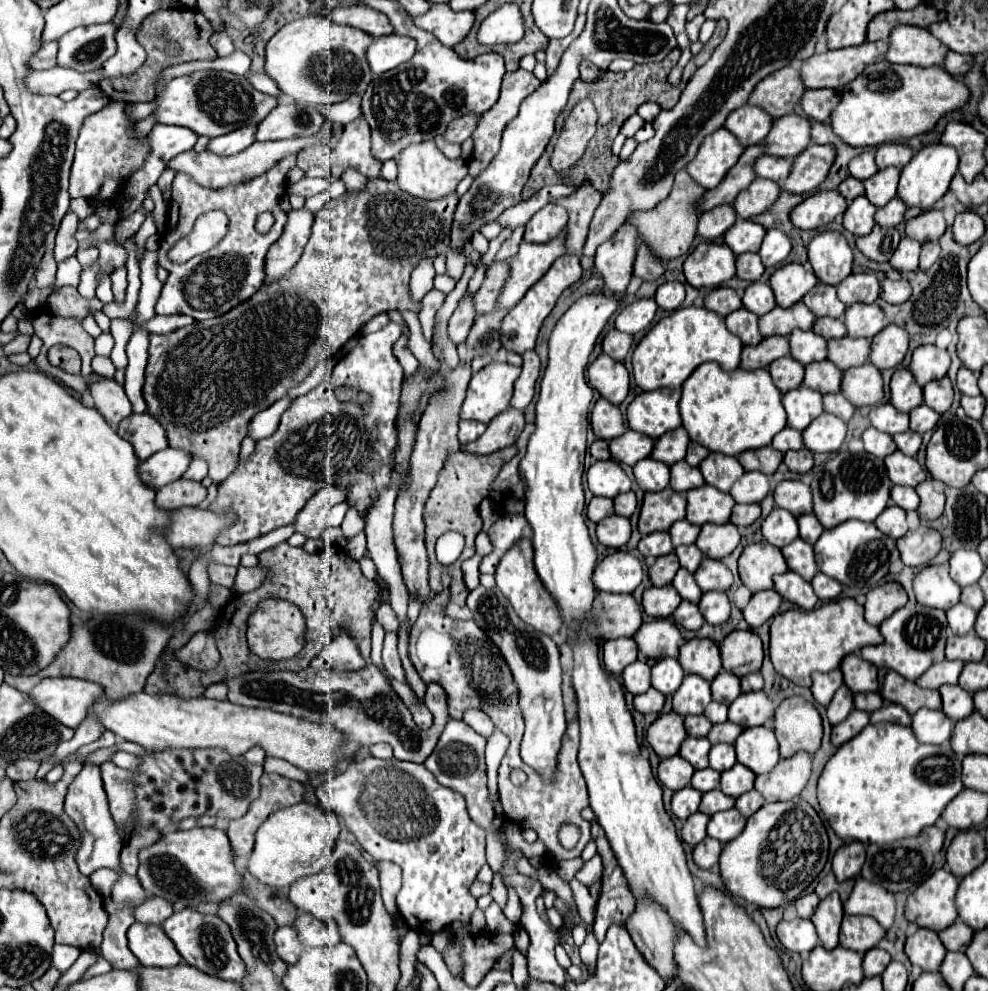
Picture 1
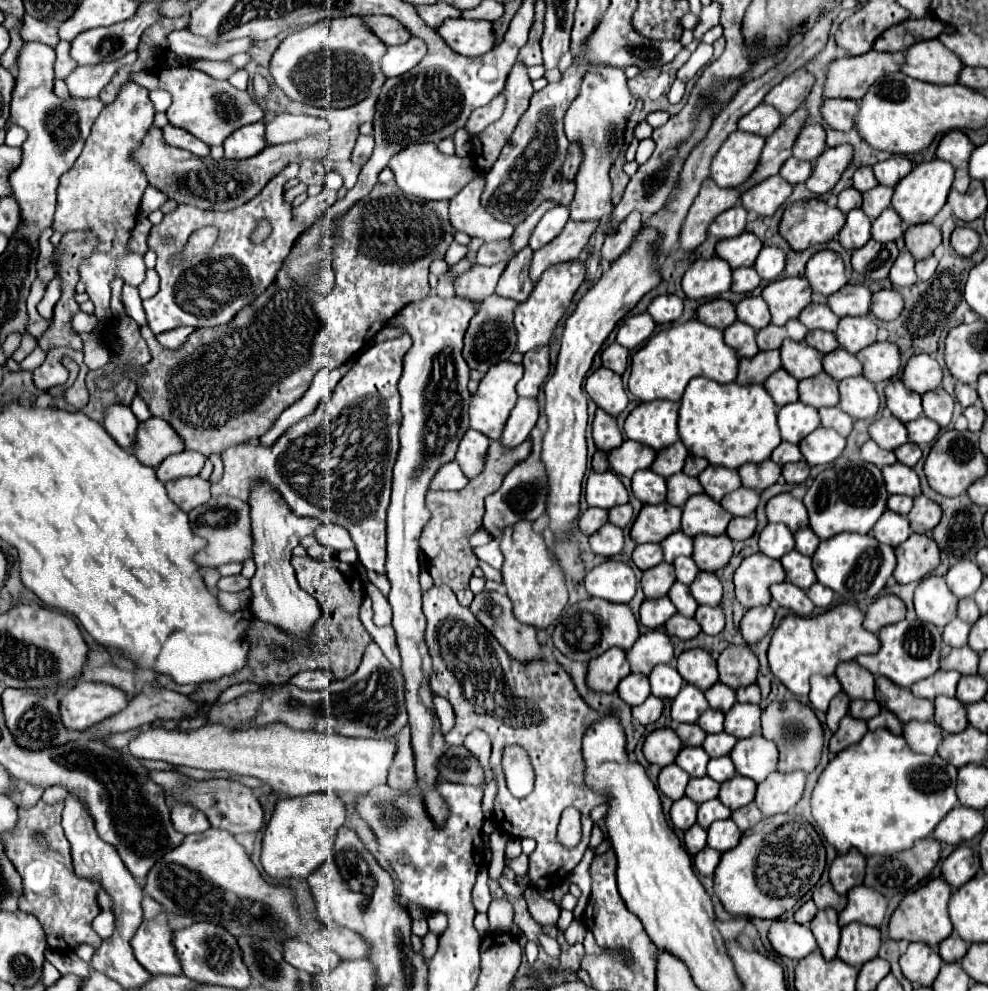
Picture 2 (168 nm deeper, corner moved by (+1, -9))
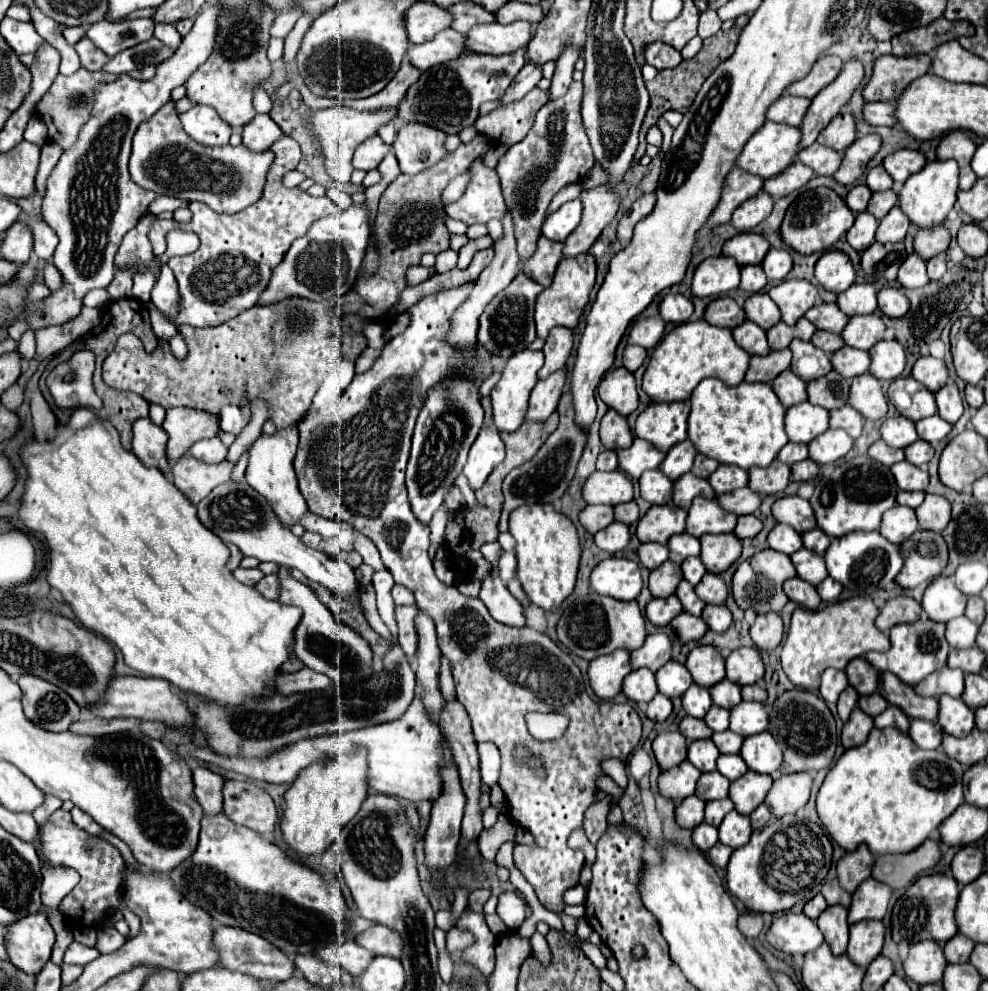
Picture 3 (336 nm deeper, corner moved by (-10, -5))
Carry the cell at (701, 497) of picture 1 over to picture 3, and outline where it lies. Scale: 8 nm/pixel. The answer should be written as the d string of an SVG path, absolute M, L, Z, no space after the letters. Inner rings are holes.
M698 496L690 510L686 520L686 532L700 538L702 534L724 534L732 532L736 528L736 514L726 512L716 504L716 500L706 500Z

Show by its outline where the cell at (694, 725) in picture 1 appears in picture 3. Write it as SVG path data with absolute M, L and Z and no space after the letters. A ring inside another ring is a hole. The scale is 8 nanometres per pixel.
M686 716L680 722L680 732L684 736L688 736L688 740L700 740L700 738L712 736L712 730L708 728L708 724L704 720L698 720L698 718L692 718L692 716Z

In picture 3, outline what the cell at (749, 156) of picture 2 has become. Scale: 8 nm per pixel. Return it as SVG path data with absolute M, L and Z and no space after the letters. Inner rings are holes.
M766 120L746 142L744 150L736 158L736 166L764 180L772 178L794 162L798 154L798 140L798 128Z

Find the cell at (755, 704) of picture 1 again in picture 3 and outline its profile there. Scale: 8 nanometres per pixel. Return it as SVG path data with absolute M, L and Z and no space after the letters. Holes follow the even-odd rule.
M740 702L730 710L730 730L740 736L754 736L768 726L768 712L762 702Z

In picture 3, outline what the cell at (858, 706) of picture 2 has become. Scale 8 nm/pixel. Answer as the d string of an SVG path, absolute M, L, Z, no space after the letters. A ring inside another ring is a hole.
M874 692L874 694L870 694L870 696L860 696L858 706L860 706L868 716L872 716L872 718L874 718L874 716L878 716L880 712L884 712L884 710L886 710L888 702L882 698L882 694Z

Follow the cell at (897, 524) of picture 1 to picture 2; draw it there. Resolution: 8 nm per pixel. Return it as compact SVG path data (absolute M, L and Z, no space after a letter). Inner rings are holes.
M885 510L883 516L875 522L873 536L879 542L895 548L895 546L899 546L901 542L905 542L911 536L911 528L909 528L905 516L899 516L899 514L891 512L891 510Z

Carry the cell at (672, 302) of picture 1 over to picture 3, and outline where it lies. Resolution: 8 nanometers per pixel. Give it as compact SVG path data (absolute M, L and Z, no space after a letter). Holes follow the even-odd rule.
M666 294L664 300L660 302L660 316L664 318L664 322L682 324L692 316L692 312L694 312L692 300L682 294Z

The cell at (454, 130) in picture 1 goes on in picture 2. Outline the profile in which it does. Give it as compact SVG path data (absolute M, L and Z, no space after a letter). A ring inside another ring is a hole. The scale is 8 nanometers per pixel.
M505 92L497 94L487 106L475 108L475 110L471 112L471 116L469 116L465 128L467 128L471 134L477 134L477 132L481 132L483 128L487 128L491 122L499 120L499 116L503 114L503 110L505 110Z

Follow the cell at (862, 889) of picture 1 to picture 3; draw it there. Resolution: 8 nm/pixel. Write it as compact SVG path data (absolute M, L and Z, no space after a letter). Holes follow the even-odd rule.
M874 878L864 880L858 890L852 894L852 906L848 914L848 922L856 924L860 920L882 920L888 902L892 896L892 888Z

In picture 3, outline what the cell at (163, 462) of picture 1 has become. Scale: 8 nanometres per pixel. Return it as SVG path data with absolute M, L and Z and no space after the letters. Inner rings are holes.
M218 436L208 438L208 440L198 440L188 450L190 456L196 456L198 460L202 460L206 464L218 464L218 462L222 462L226 458L226 452L228 452L228 448L220 442Z

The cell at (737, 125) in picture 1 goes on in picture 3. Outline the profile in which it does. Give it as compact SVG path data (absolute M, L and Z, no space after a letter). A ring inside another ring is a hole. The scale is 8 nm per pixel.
M782 94L766 112L766 118L772 122L782 122L788 126L800 126L806 110L810 106L808 98L796 98L790 94Z

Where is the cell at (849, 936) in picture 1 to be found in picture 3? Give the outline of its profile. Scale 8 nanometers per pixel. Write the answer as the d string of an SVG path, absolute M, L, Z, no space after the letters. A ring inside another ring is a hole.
M862 920L858 924L852 924L846 954L860 968L868 968L868 964L882 952L884 934L886 926L878 920Z

